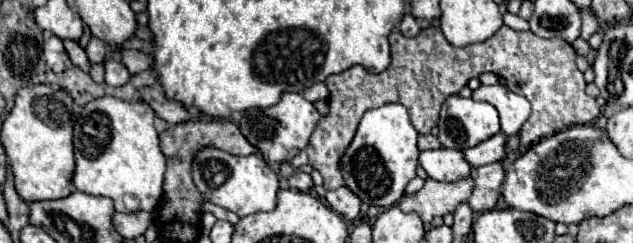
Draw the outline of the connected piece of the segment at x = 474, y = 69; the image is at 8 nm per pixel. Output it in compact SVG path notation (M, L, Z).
M429 27L417 37L403 37L399 31L389 35L391 43L391 63L381 73L371 73L361 65L331 75L325 79L329 89L329 113L321 117L315 133L309 139L309 147L293 157L291 165L297 169L301 165L311 165L323 175L325 189L343 187L341 179L341 155L347 151L361 115L373 107L385 103L401 103L411 115L411 123L419 133L431 133L437 125L441 105L449 95L459 93L471 77L491 71L503 77L511 91L521 93L533 105L533 113L521 129L521 145L533 145L543 137L563 131L571 125L593 123L599 115L599 105L593 97L585 93L583 73L575 67L575 51L563 39L543 39L531 31L513 31L501 27L493 37L483 43L473 43L465 47L453 47L443 37L441 29Z

